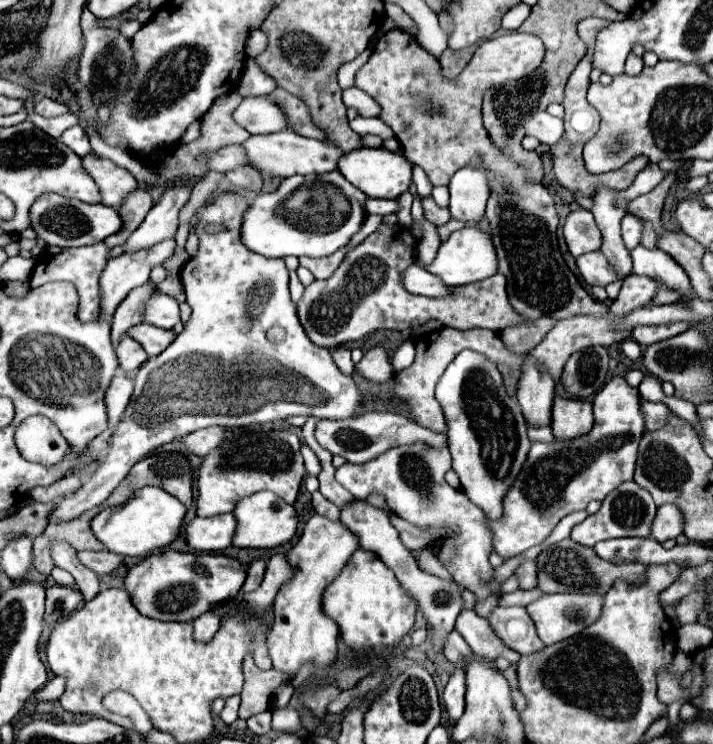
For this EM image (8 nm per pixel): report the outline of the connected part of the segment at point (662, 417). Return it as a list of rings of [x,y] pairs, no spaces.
[[[640,399],[640,411],[644,415],[646,431],[656,431],[658,427],[662,427],[670,413],[670,409],[664,403],[652,403],[646,399]]]

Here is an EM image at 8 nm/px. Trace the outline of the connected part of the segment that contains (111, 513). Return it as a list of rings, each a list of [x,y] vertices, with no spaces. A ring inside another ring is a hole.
[[[142,487],[134,491],[124,505],[108,509],[106,517],[104,517],[104,511],[98,513],[92,519],[90,529],[94,537],[108,551],[126,555],[126,557],[146,557],[154,551],[164,549],[178,537],[184,513],[186,513],[186,507],[176,497],[168,495],[158,487]]]

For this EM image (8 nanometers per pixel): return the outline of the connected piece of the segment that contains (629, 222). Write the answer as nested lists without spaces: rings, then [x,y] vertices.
[[[626,213],[622,219],[622,239],[624,239],[626,249],[634,249],[640,243],[640,233],[642,233],[640,219]]]

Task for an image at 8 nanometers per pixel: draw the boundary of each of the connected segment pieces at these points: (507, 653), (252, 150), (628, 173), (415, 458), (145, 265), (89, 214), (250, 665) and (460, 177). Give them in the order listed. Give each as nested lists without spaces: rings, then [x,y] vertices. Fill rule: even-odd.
[[[462,609],[456,621],[456,631],[464,637],[464,641],[470,645],[476,657],[494,661],[498,657],[508,659],[512,665],[518,663],[520,655],[516,655],[512,649],[504,647],[494,635],[492,629],[488,627],[488,621],[480,615],[476,615],[472,609]]]
[[[280,131],[280,133],[270,133],[270,135],[254,135],[248,141],[240,143],[246,161],[258,169],[264,175],[270,177],[292,177],[292,175],[312,175],[312,173],[326,173],[336,169],[336,161],[342,155],[342,151],[334,145],[320,143],[316,139],[306,139],[300,137],[292,131]]]
[[[588,17],[584,21],[578,23],[578,35],[586,41],[588,45],[588,53],[586,57],[576,65],[576,69],[572,71],[568,83],[566,83],[566,93],[564,93],[564,109],[566,109],[566,115],[564,115],[564,137],[560,139],[560,145],[552,147],[550,153],[552,153],[552,161],[554,161],[554,173],[556,173],[556,179],[560,185],[564,185],[566,189],[570,191],[578,191],[582,195],[590,195],[594,191],[594,187],[598,185],[606,185],[606,187],[612,187],[612,189],[628,189],[632,183],[634,183],[634,177],[638,175],[638,171],[642,171],[646,165],[648,165],[648,159],[644,157],[636,157],[632,159],[630,163],[626,163],[622,169],[616,169],[612,173],[602,173],[602,175],[592,175],[586,171],[584,167],[584,159],[582,159],[582,147],[586,145],[586,141],[592,139],[592,135],[598,133],[598,123],[600,123],[600,115],[598,111],[586,101],[586,89],[588,89],[588,75],[592,71],[592,39],[596,37],[596,31],[608,23],[606,19],[598,19],[598,17]]]
[[[414,443],[394,447],[364,465],[344,463],[342,467],[336,469],[336,481],[344,485],[360,501],[372,493],[384,495],[386,507],[418,529],[424,531],[444,529],[446,531],[444,537],[452,539],[456,547],[456,555],[444,561],[444,567],[452,575],[452,579],[456,583],[464,583],[464,587],[476,587],[474,591],[476,597],[498,593],[500,585],[492,587],[492,591],[488,591],[488,587],[480,587],[480,579],[488,579],[488,575],[492,575],[492,565],[488,563],[488,555],[492,551],[492,537],[488,535],[488,527],[484,527],[486,515],[462,491],[446,483],[444,475],[448,469],[450,469],[448,449]]]
[[[166,239],[166,241],[156,243],[150,249],[140,249],[140,251],[134,251],[134,253],[122,253],[120,257],[110,259],[106,269],[102,271],[102,277],[100,277],[100,289],[102,289],[102,313],[100,313],[100,317],[110,319],[112,311],[120,305],[120,301],[124,301],[124,297],[132,289],[144,285],[150,279],[150,271],[156,265],[162,265],[172,255],[174,255],[174,239]]]
[[[46,193],[46,195],[40,195],[30,207],[30,227],[36,231],[36,237],[42,239],[46,245],[82,247],[82,245],[104,241],[106,237],[114,235],[122,227],[122,221],[114,207],[106,207],[102,203],[90,205],[90,203],[68,199],[56,193]]]
[[[248,653],[244,657],[244,689],[242,689],[242,703],[240,703],[240,711],[238,717],[240,719],[248,719],[256,713],[262,713],[266,709],[270,709],[270,701],[272,701],[272,691],[286,681],[284,675],[280,675],[278,671],[270,669],[270,671],[260,671],[254,661],[252,655]]]
[[[466,165],[458,169],[450,179],[450,213],[454,219],[476,223],[484,217],[490,187],[486,173],[480,167]]]

